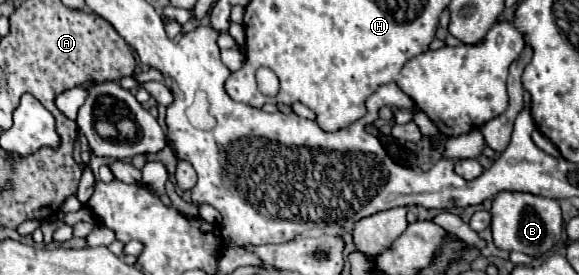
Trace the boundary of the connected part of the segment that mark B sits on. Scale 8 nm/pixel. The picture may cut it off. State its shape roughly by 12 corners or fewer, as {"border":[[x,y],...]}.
{"border":[[505,190],[493,198],[497,248],[537,256],[561,242],[553,198]]}

